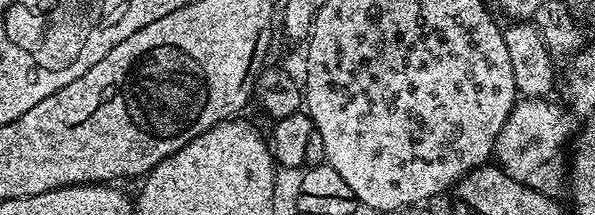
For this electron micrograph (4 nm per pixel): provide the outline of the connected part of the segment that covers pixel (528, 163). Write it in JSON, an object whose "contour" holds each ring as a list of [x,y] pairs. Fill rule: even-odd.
{"contour":[[[534,97],[517,100],[502,131],[496,136],[494,161],[510,179],[518,179],[518,183],[556,199],[566,189],[566,154],[578,125],[563,104],[551,105],[550,102]]]}

